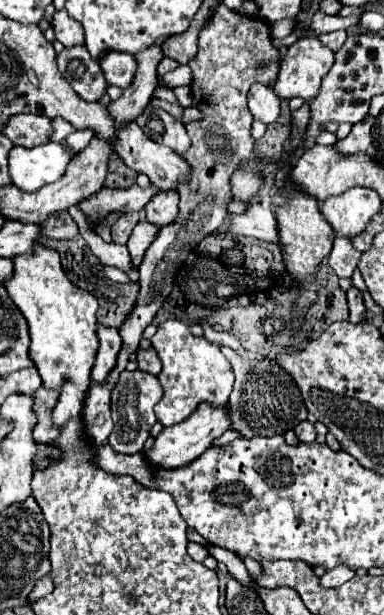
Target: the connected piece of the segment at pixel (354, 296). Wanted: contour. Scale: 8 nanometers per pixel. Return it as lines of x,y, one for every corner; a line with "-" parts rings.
351,287
347,291
347,299
349,299
349,321
351,323
361,323
365,319
365,305
363,305
363,299
361,299
359,291
355,287

